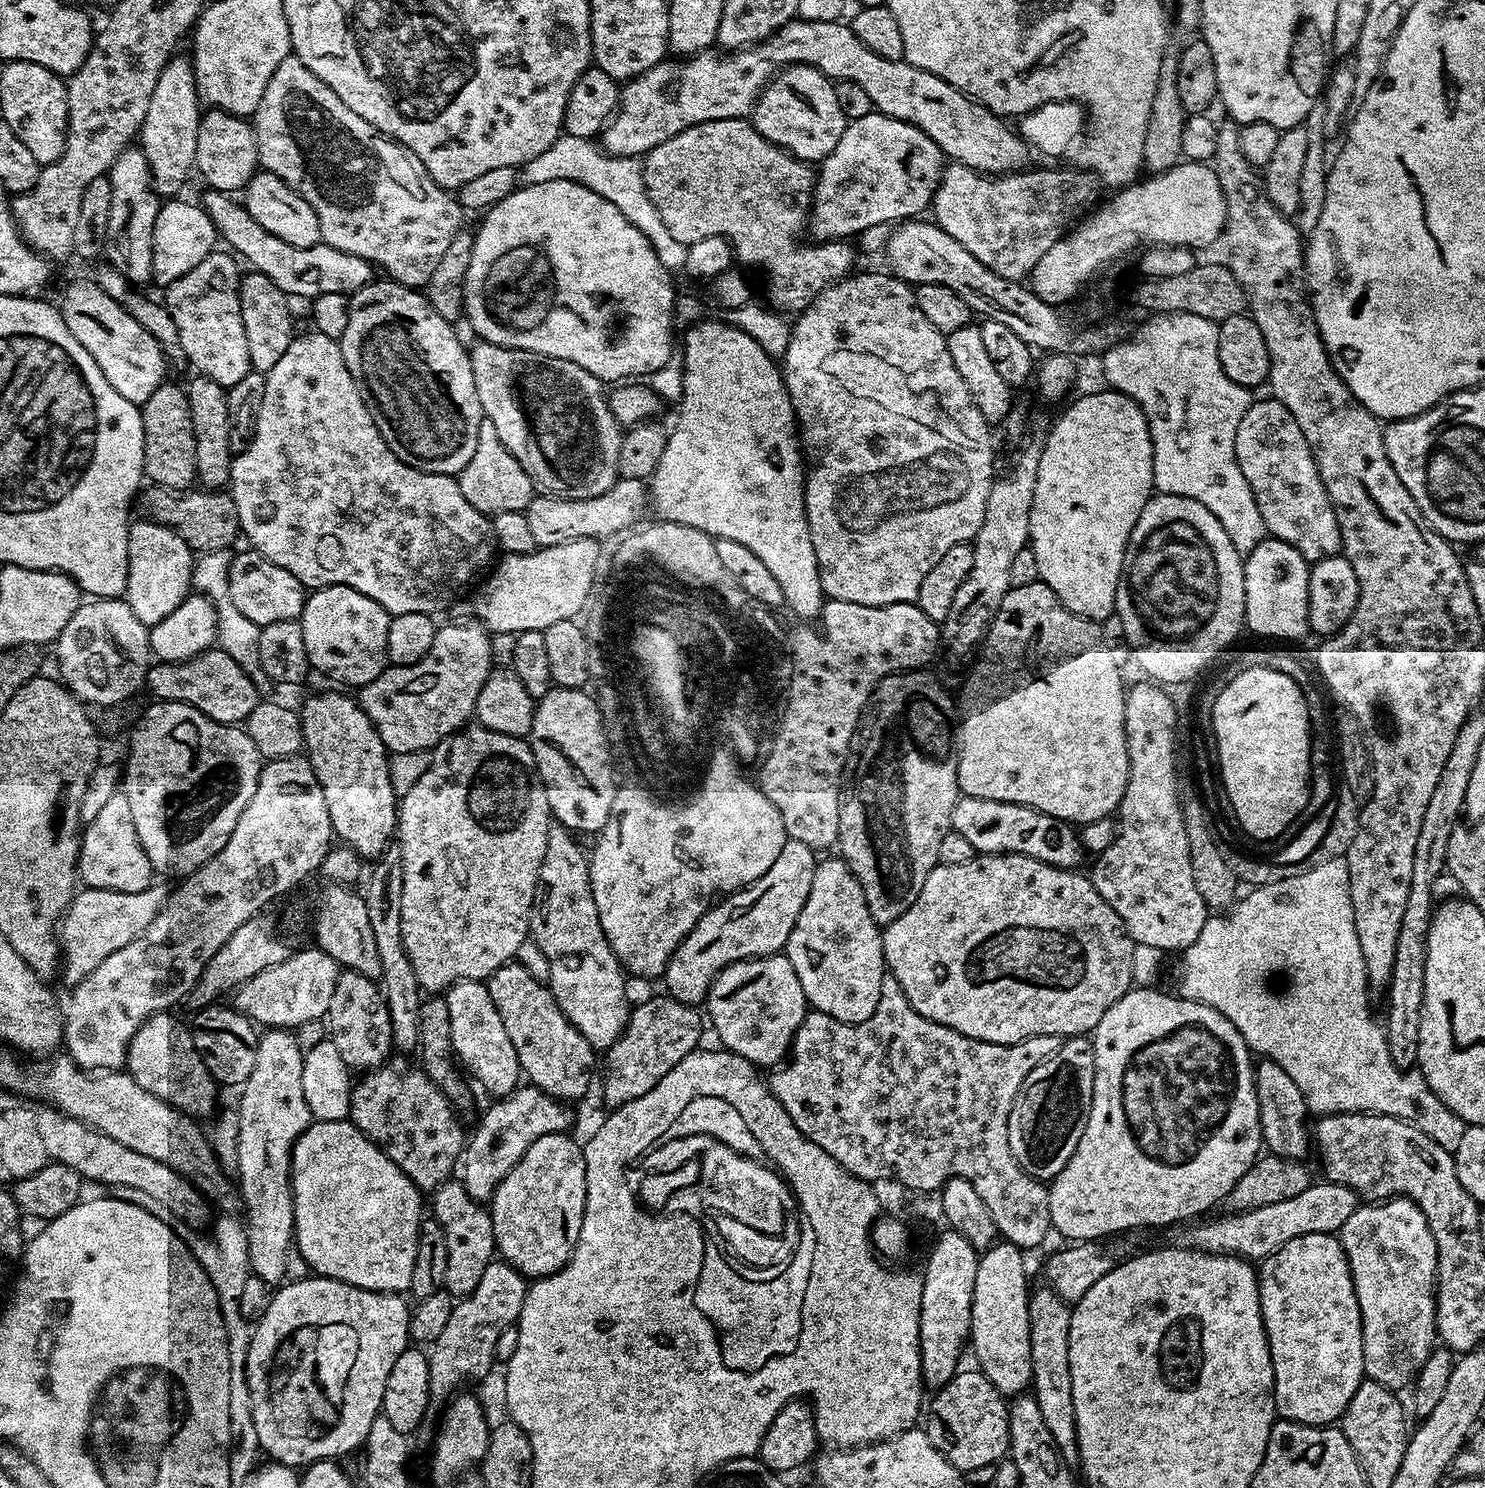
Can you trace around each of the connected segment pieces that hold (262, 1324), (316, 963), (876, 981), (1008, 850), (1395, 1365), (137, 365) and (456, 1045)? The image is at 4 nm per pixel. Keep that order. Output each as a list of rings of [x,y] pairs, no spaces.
[[[308,1274],[305,1280],[296,1280],[285,1283],[283,1286],[277,1287],[275,1291],[271,1293],[266,1310],[255,1321],[252,1337],[250,1338],[250,1346],[248,1347],[248,1353],[246,1354],[246,1386],[250,1390],[250,1410],[254,1414],[254,1431],[258,1434],[258,1442],[260,1443],[261,1453],[265,1457],[271,1458],[277,1464],[285,1464],[287,1468],[295,1468],[297,1470],[303,1469],[305,1465],[313,1460],[330,1460],[333,1458],[341,1458],[347,1452],[352,1452],[361,1447],[364,1443],[364,1439],[370,1434],[370,1426],[374,1422],[376,1416],[381,1415],[384,1406],[384,1395],[386,1394],[386,1378],[390,1378],[390,1370],[394,1367],[394,1362],[398,1362],[398,1354],[402,1354],[410,1347],[410,1337],[408,1334],[408,1327],[410,1326],[410,1318],[412,1317],[410,1311],[410,1304],[404,1301],[405,1297],[401,1293],[395,1290],[373,1290],[370,1288],[359,1288],[358,1286],[350,1286],[347,1280],[333,1280],[331,1275],[328,1274]]]
[[[319,946],[311,947],[304,948],[301,952],[293,951],[278,966],[270,966],[260,974],[254,974],[254,978],[239,984],[234,992],[236,1011],[241,1012],[257,1025],[285,1030],[299,1030],[306,1022],[323,1021],[327,1017],[330,997],[334,994],[334,986],[340,977],[341,969],[336,960],[330,958],[330,954],[326,954]]]
[[[821,859],[817,863],[814,882],[810,882],[810,898],[806,898],[806,906],[802,906],[798,922],[794,922],[786,955],[790,958],[790,966],[794,966],[794,974],[798,974],[798,982],[802,982],[802,990],[809,1005],[815,1011],[830,1014],[830,1018],[838,1018],[838,1022],[857,1024],[866,1022],[866,1018],[870,1018],[870,1014],[874,1014],[878,1006],[882,978],[886,974],[884,938],[881,925],[876,924],[874,918],[870,918],[870,906],[866,906],[862,886],[843,859],[835,859]]]
[[[964,796],[954,806],[952,831],[962,834],[962,838],[967,838],[970,846],[974,846],[980,854],[1029,856],[1052,864],[1055,868],[1073,870],[1079,869],[1084,856],[1086,857],[1085,846],[1073,825],[1021,804]]]
[[[1397,1196],[1390,1200],[1381,1200],[1379,1202],[1364,1202],[1346,1218],[1346,1222],[1340,1227],[1339,1233],[1340,1245],[1348,1259],[1350,1274],[1354,1282],[1354,1294],[1358,1298],[1360,1307],[1360,1317],[1362,1318],[1362,1354],[1364,1355],[1364,1375],[1367,1379],[1378,1382],[1382,1386],[1393,1390],[1407,1389],[1413,1383],[1422,1370],[1426,1358],[1430,1355],[1434,1345],[1437,1343],[1436,1334],[1436,1267],[1438,1266],[1438,1250],[1434,1242],[1434,1234],[1430,1234],[1430,1226],[1426,1222],[1426,1216],[1413,1200],[1407,1200],[1405,1196]]]
[[[90,279],[90,281],[80,280],[77,284],[70,285],[64,292],[64,301],[60,305],[58,304],[58,311],[66,322],[69,336],[73,336],[76,343],[82,345],[84,351],[90,354],[90,358],[94,362],[98,362],[100,375],[106,378],[106,382],[110,386],[114,386],[114,390],[118,394],[122,394],[122,398],[126,402],[130,402],[133,406],[143,406],[146,398],[150,398],[150,394],[154,394],[154,390],[158,390],[160,385],[165,383],[166,357],[158,346],[158,342],[154,342],[154,338],[122,305],[114,298],[110,298],[109,294],[104,293],[98,283]]]
[[[459,980],[450,985],[442,997],[450,1014],[452,1051],[467,1075],[476,1084],[480,1083],[492,1098],[503,1098],[515,1092],[522,1084],[518,1050],[514,1050],[510,1037],[506,1035],[506,1026],[502,1026],[498,1006],[494,1006],[494,998],[490,998],[487,983],[483,980]]]

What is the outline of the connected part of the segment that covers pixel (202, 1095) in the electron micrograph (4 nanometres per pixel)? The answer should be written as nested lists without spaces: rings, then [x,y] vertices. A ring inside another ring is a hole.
[[[160,1012],[142,1022],[128,1046],[126,1071],[142,1090],[150,1090],[150,1094],[162,1098],[186,1116],[208,1116],[216,1104],[218,1085],[194,1046],[189,1025],[175,1020],[168,1012]]]

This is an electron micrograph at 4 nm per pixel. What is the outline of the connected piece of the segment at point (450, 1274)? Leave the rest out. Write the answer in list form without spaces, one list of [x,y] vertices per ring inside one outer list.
[[[449,1178],[436,1191],[431,1193],[431,1215],[442,1226],[446,1234],[446,1274],[443,1291],[453,1298],[463,1298],[471,1294],[474,1286],[478,1286],[486,1266],[490,1266],[497,1255],[494,1226],[491,1211],[483,1203],[474,1198],[466,1190],[463,1182]]]

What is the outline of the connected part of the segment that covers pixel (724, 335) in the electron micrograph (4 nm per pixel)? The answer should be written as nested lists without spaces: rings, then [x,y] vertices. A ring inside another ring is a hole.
[[[701,319],[693,323],[693,327],[684,336],[684,398],[679,401],[680,417],[676,420],[676,429],[673,427],[668,433],[666,450],[662,450],[662,462],[654,470],[650,477],[650,504],[656,507],[657,517],[660,520],[678,522],[682,526],[694,526],[702,530],[716,540],[722,538],[734,538],[734,542],[742,542],[742,546],[752,551],[755,556],[769,568],[770,574],[774,574],[778,586],[782,586],[785,605],[796,616],[801,616],[801,621],[812,622],[820,615],[820,609],[824,607],[825,594],[822,590],[822,582],[818,574],[818,558],[814,554],[814,542],[810,542],[810,526],[806,518],[806,506],[804,505],[804,477],[806,464],[802,459],[802,445],[798,435],[796,412],[792,409],[792,403],[788,397],[788,391],[784,385],[784,377],[777,361],[750,338],[742,329],[731,322],[723,324],[720,320]]]

